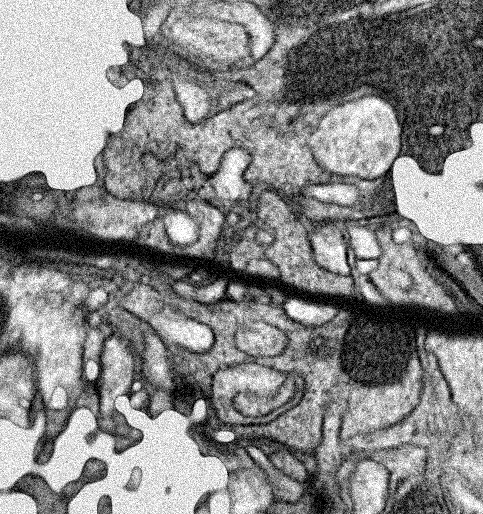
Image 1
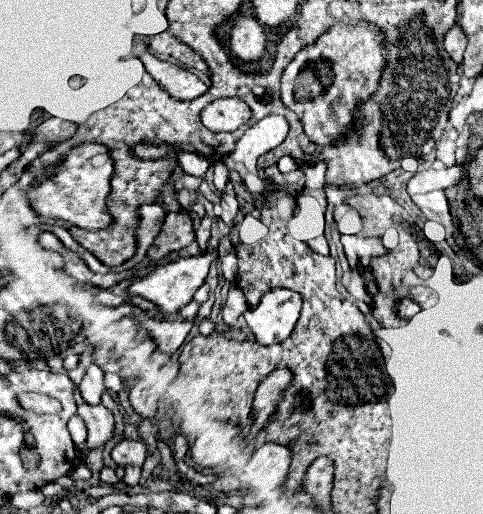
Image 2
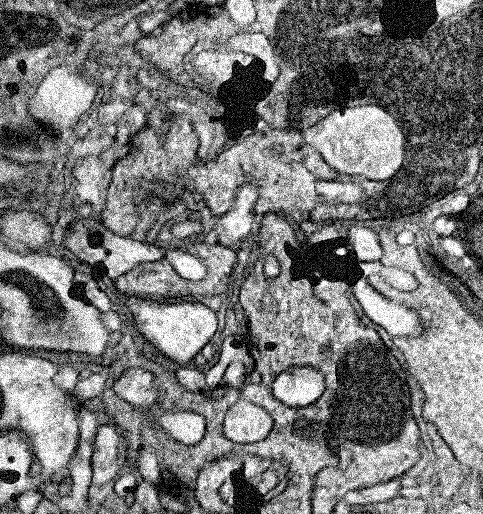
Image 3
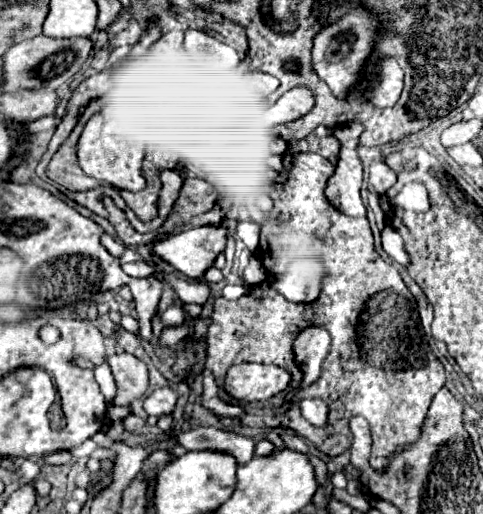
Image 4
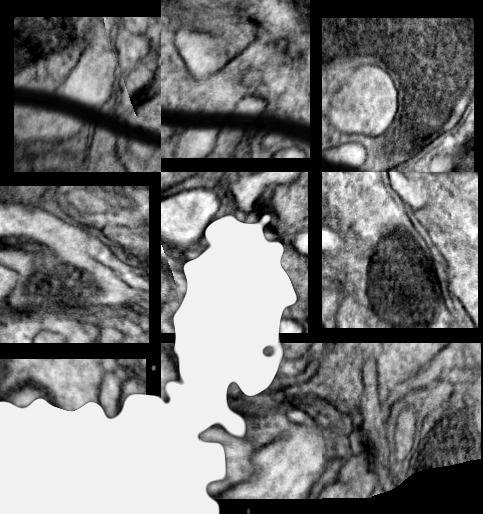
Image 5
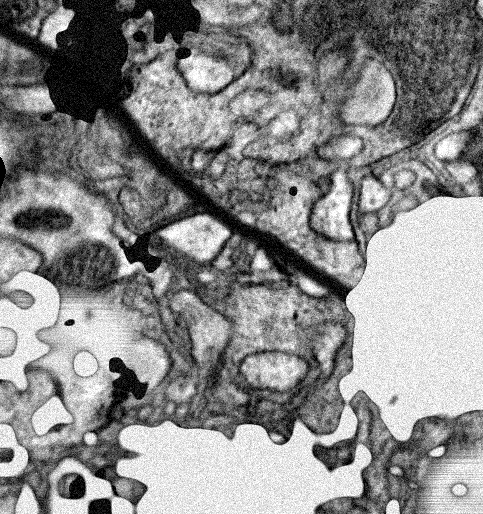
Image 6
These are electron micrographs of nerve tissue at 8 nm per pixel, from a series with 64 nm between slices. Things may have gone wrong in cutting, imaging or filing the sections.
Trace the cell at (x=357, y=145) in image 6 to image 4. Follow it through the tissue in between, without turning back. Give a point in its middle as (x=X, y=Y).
(x=343, y=188)

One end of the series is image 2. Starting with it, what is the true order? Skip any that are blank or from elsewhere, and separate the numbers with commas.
2, 4, 6, 5, 1, 3

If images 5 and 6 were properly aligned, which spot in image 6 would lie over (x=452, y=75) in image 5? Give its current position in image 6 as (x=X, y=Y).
(x=451, y=64)

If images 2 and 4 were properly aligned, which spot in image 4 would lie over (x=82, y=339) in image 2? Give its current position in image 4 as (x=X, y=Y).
(x=104, y=290)

